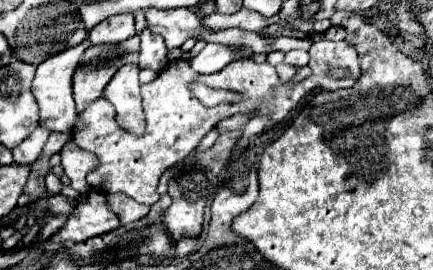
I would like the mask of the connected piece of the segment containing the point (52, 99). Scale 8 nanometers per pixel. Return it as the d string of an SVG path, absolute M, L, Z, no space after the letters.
M86 38L84 42L66 48L60 54L54 54L50 58L46 58L44 62L38 64L36 68L36 76L32 82L32 94L40 106L40 124L46 126L52 132L70 132L70 128L76 122L76 104L74 104L74 96L72 96L72 76L76 72L76 66L82 58L82 54L90 48L90 40Z

